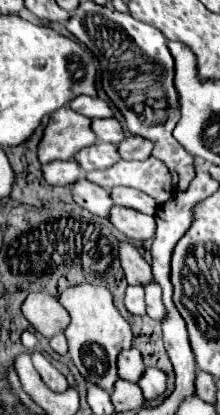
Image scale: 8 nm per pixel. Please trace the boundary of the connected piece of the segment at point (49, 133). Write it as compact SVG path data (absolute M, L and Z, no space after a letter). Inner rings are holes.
M59 108L53 112L37 144L37 158L41 164L51 160L69 160L81 148L95 144L97 138L89 126L91 120L71 108Z

